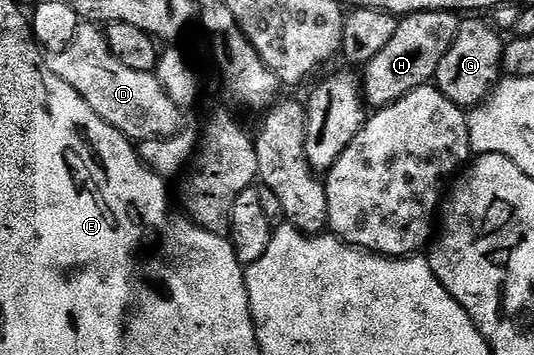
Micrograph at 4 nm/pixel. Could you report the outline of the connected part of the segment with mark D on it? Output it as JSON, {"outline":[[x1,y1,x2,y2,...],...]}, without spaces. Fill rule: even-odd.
{"outline":[[80,21,69,48,50,55,49,65,51,71,61,76,61,80,65,80,65,84,69,84,69,88,73,88,73,92,77,92,77,96,105,120,105,124,117,128,117,132,136,143,150,138,168,138,180,129,180,107,169,100,154,73,125,68,125,64,113,56,106,33,94,22]]}

